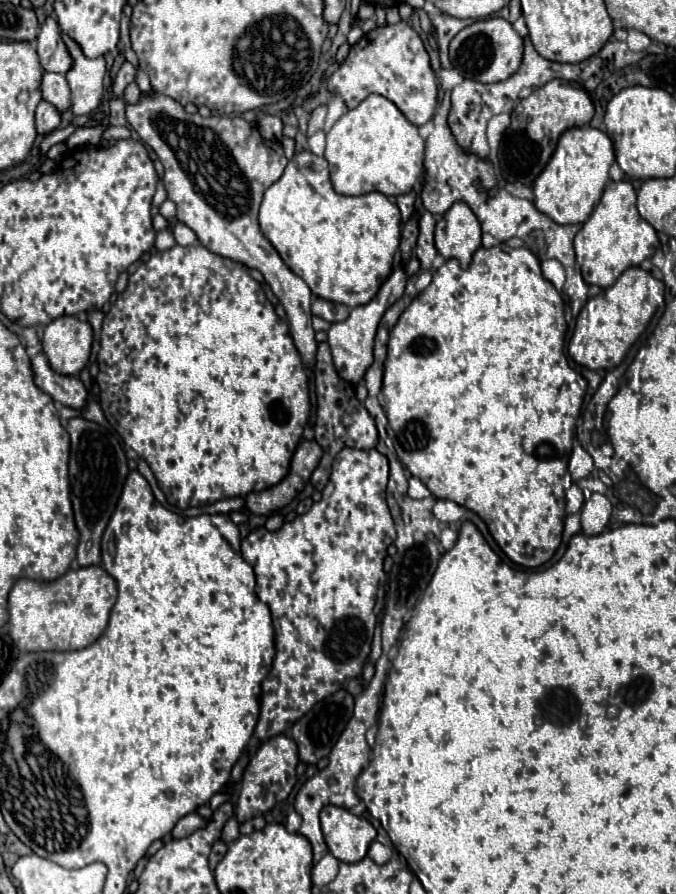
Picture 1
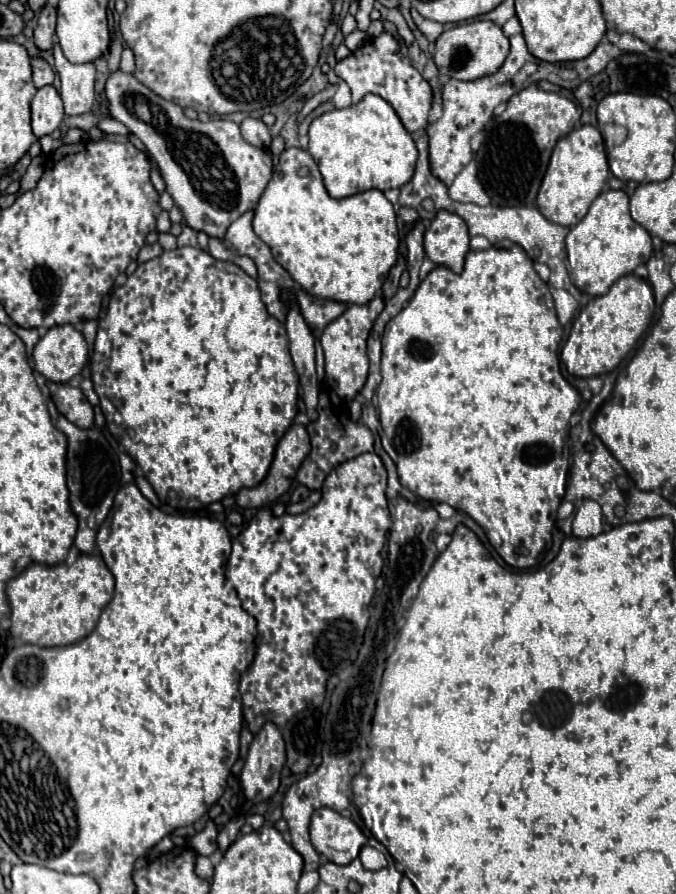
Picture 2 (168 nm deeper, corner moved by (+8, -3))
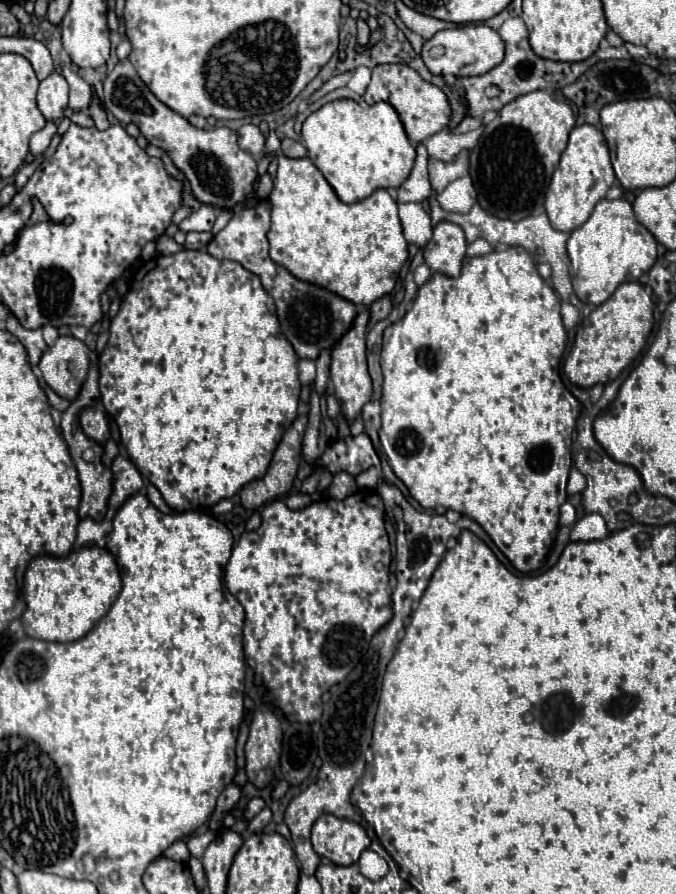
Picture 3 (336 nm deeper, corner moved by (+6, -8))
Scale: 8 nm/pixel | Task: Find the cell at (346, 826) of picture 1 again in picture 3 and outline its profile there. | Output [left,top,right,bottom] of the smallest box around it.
[312,814,370,866]

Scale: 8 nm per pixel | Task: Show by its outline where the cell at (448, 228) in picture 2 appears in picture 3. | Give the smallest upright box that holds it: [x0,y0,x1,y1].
[424,222,466,276]

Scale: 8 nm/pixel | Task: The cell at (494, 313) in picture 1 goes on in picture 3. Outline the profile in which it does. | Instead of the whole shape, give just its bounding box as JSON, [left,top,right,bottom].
[380,246,580,572]

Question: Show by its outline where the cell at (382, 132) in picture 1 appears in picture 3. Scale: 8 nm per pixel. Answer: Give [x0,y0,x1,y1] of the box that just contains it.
[302,98,416,204]

